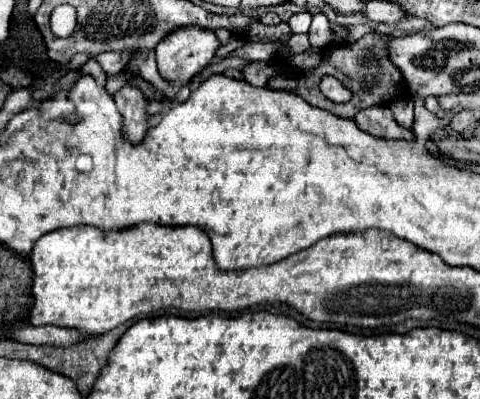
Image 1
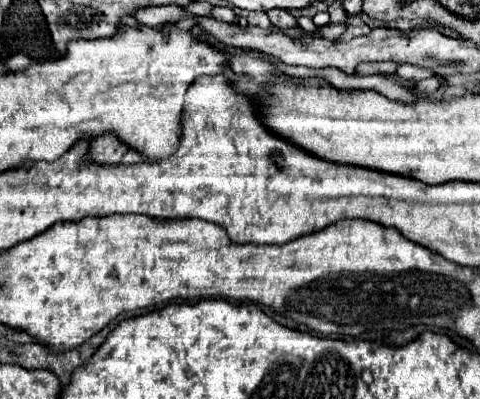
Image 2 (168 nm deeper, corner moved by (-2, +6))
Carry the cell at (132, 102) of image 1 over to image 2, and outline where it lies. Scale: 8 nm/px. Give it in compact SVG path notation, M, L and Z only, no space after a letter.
M103 134L101 138L95 138L89 144L89 160L97 164L119 164L127 148L113 136L113 134Z

